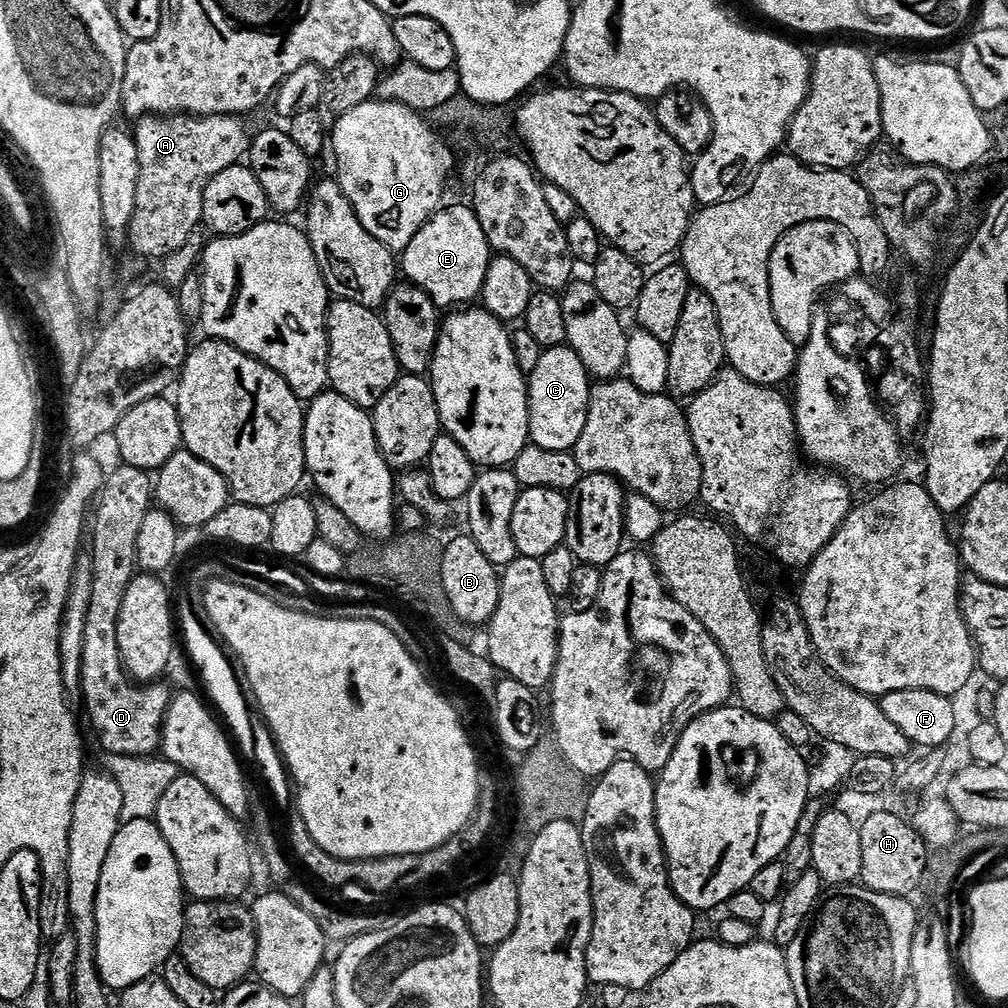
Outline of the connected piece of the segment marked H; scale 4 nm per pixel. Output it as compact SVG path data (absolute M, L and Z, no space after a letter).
M879 810L869 815L859 825L860 845L862 846L862 870L860 880L863 887L878 894L911 897L922 882L922 872L926 867L930 845L920 837L911 823L892 812Z

